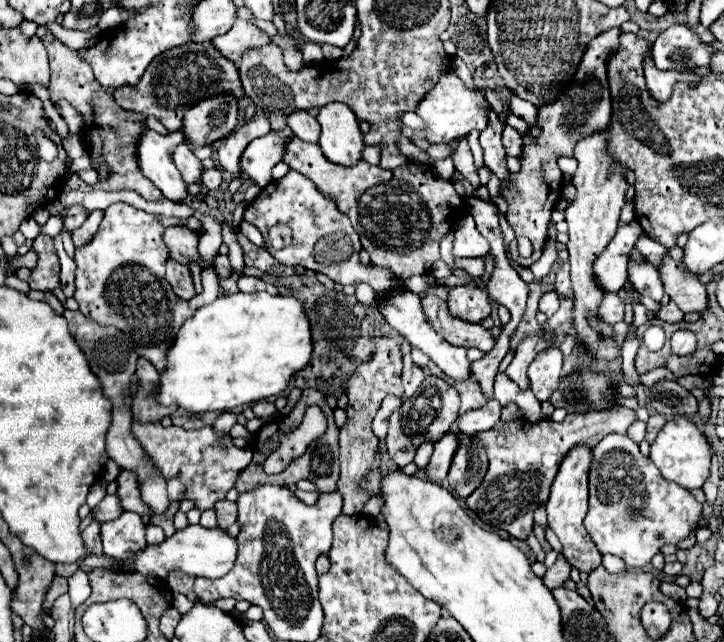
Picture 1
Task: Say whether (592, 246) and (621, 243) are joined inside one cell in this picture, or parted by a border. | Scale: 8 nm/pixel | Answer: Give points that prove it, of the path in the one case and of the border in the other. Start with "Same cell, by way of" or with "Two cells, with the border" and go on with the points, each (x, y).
Two cells, with the border (605, 293), (594, 282), (592, 270), (594, 260), (601, 255), (610, 243), (610, 240), (616, 235), (619, 223)

